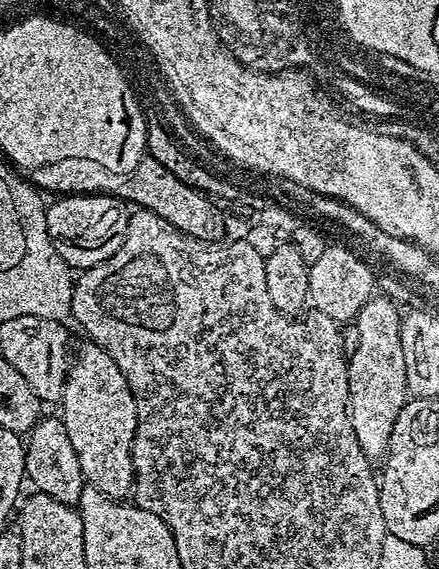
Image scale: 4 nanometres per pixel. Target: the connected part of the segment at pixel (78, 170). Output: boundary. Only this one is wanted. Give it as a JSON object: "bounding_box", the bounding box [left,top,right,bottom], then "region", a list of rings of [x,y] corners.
{"bounding_box":[32,154,227,245],"region":[[[149,154],[143,156],[136,170],[131,172],[104,170],[104,166],[88,162],[88,158],[64,158],[60,162],[48,162],[48,166],[33,169],[32,183],[35,188],[46,194],[58,192],[54,194],[117,196],[127,205],[147,208],[152,214],[164,218],[164,222],[176,226],[176,230],[204,244],[217,245],[227,239],[226,216],[217,208],[218,204],[205,192],[198,192],[192,186],[184,186],[180,178],[175,178],[165,166],[160,166],[160,162],[156,162],[156,158]]]}

